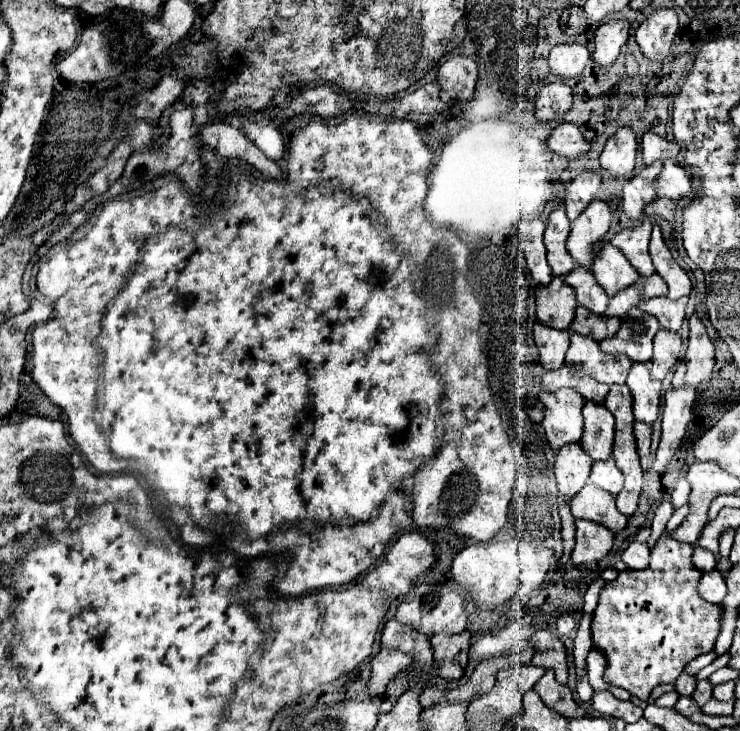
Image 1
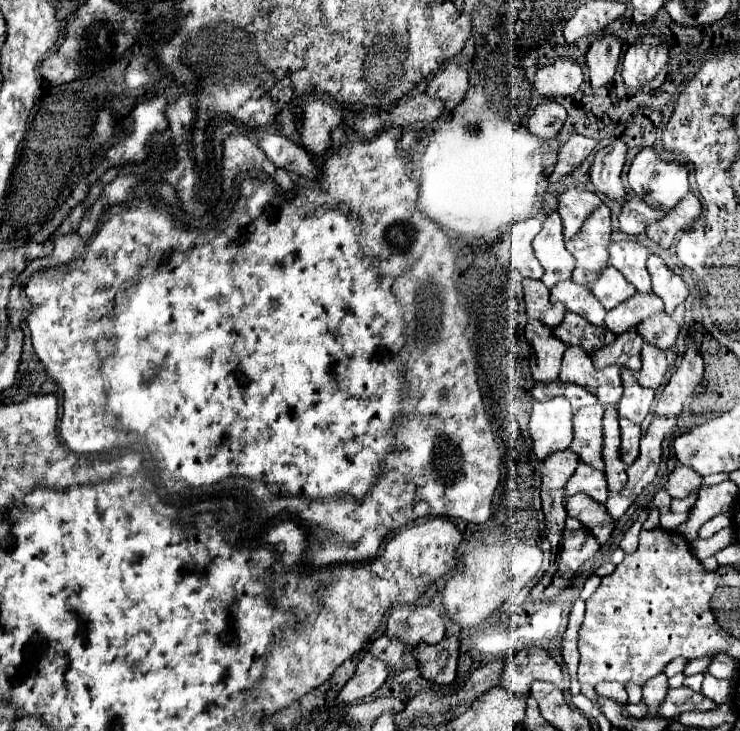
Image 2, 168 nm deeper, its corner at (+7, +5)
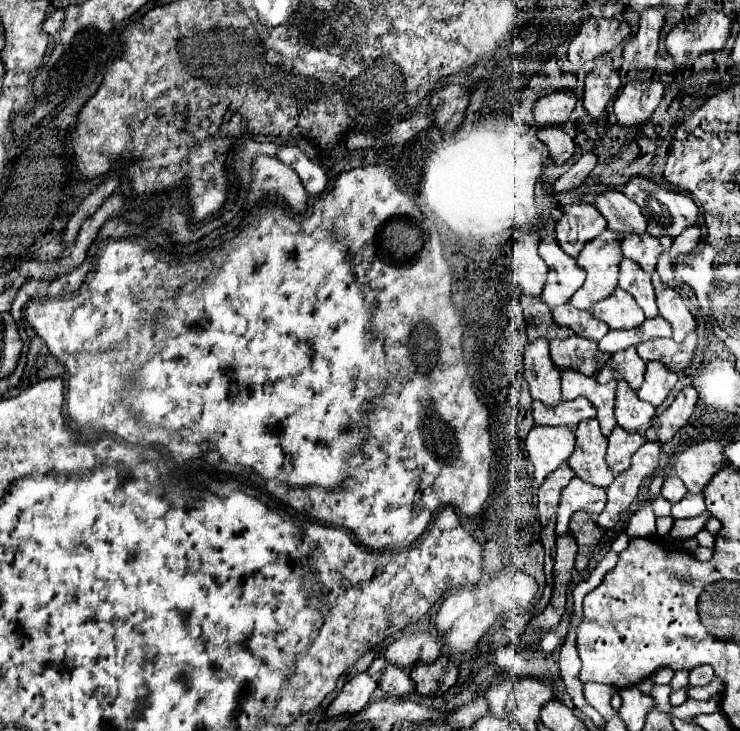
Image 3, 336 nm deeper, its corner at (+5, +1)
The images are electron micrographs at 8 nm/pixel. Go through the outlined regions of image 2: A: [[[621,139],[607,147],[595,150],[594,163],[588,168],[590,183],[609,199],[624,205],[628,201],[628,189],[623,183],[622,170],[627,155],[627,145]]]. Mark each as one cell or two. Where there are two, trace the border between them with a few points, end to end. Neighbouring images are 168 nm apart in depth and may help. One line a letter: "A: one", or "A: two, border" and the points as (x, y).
A: one

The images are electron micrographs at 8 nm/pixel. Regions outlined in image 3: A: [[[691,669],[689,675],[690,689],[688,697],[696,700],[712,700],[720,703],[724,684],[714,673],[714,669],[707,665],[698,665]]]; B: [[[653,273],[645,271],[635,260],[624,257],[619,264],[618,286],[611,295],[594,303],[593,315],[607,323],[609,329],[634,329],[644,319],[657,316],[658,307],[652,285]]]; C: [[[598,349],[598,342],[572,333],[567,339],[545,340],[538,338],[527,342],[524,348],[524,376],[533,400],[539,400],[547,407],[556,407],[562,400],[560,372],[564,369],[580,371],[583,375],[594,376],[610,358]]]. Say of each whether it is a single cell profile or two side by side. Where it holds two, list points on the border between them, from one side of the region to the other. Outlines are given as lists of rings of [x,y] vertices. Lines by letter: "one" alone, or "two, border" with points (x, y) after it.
A: two, border (715, 675), (704, 685), (690, 686)
B: two, border (617, 286), (626, 290), (635, 299), (635, 302), (646, 317)
C: two, border (550, 340), (548, 342), (550, 358), (561, 370)

